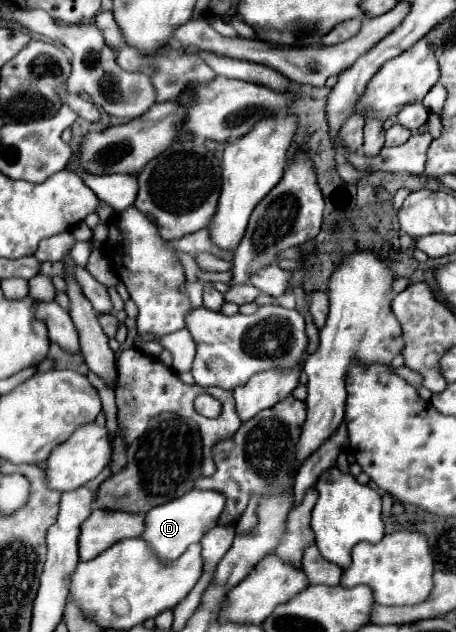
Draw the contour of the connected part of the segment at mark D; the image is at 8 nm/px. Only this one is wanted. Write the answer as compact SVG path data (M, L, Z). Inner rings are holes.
M194 488L192 492L180 496L180 500L172 500L168 504L162 504L160 508L152 508L152 512L146 514L146 528L142 538L148 540L150 548L162 560L176 560L186 552L190 544L200 542L202 536L218 524L222 510L224 510L224 494Z

